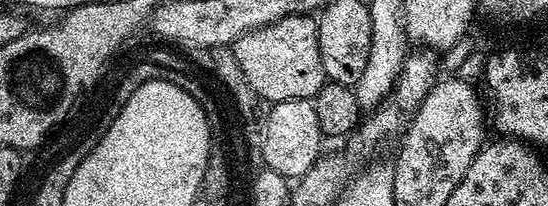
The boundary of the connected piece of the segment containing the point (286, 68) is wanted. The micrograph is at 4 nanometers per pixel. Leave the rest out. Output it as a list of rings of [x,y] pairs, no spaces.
[[[312,16],[284,17],[270,25],[250,29],[233,42],[231,52],[246,84],[266,102],[312,99],[327,84],[319,55],[317,22]]]

